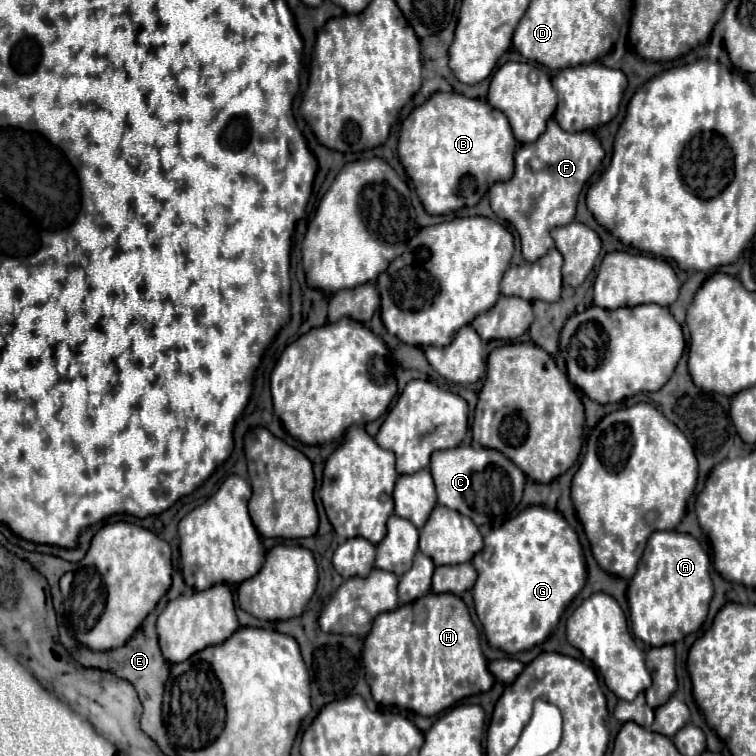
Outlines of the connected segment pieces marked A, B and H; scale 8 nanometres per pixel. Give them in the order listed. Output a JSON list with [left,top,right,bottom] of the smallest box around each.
[[628,532,714,646],[398,92,516,214],[364,594,494,716]]

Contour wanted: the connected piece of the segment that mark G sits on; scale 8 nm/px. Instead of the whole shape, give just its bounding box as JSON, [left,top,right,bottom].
[472,506,586,654]

